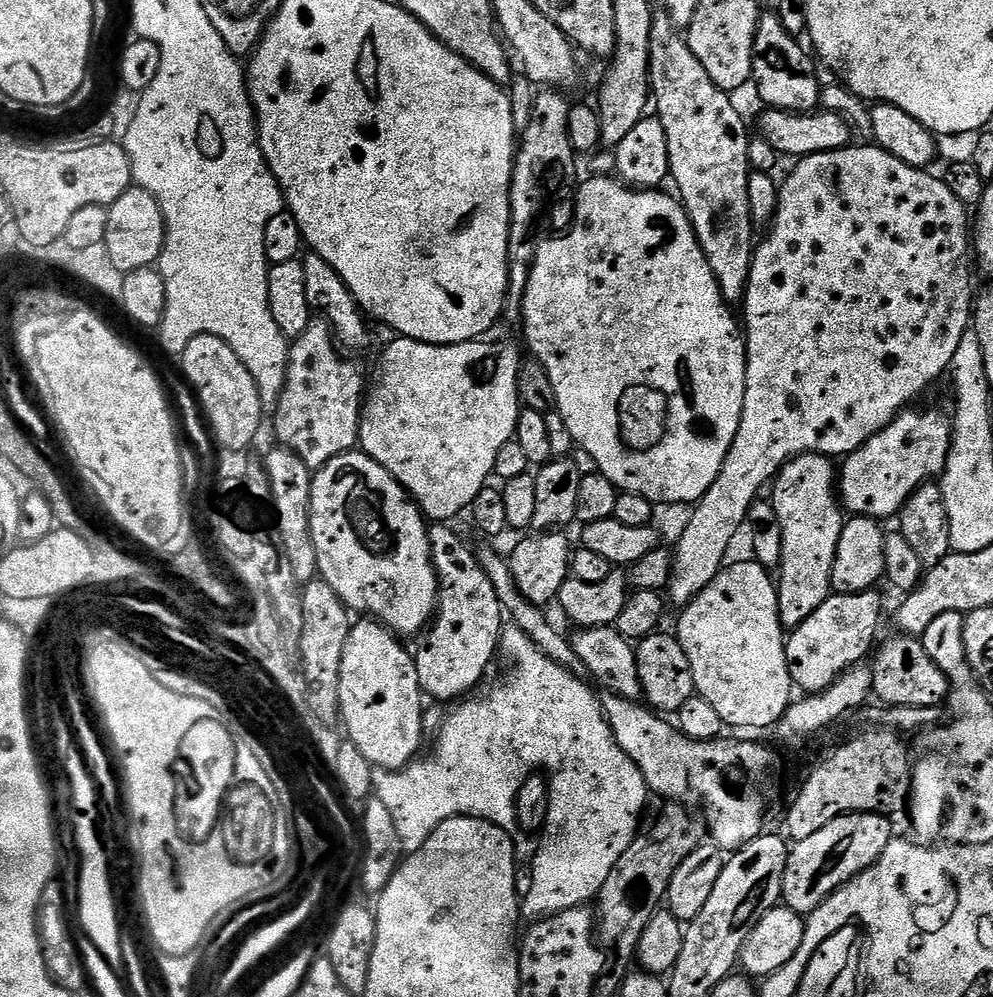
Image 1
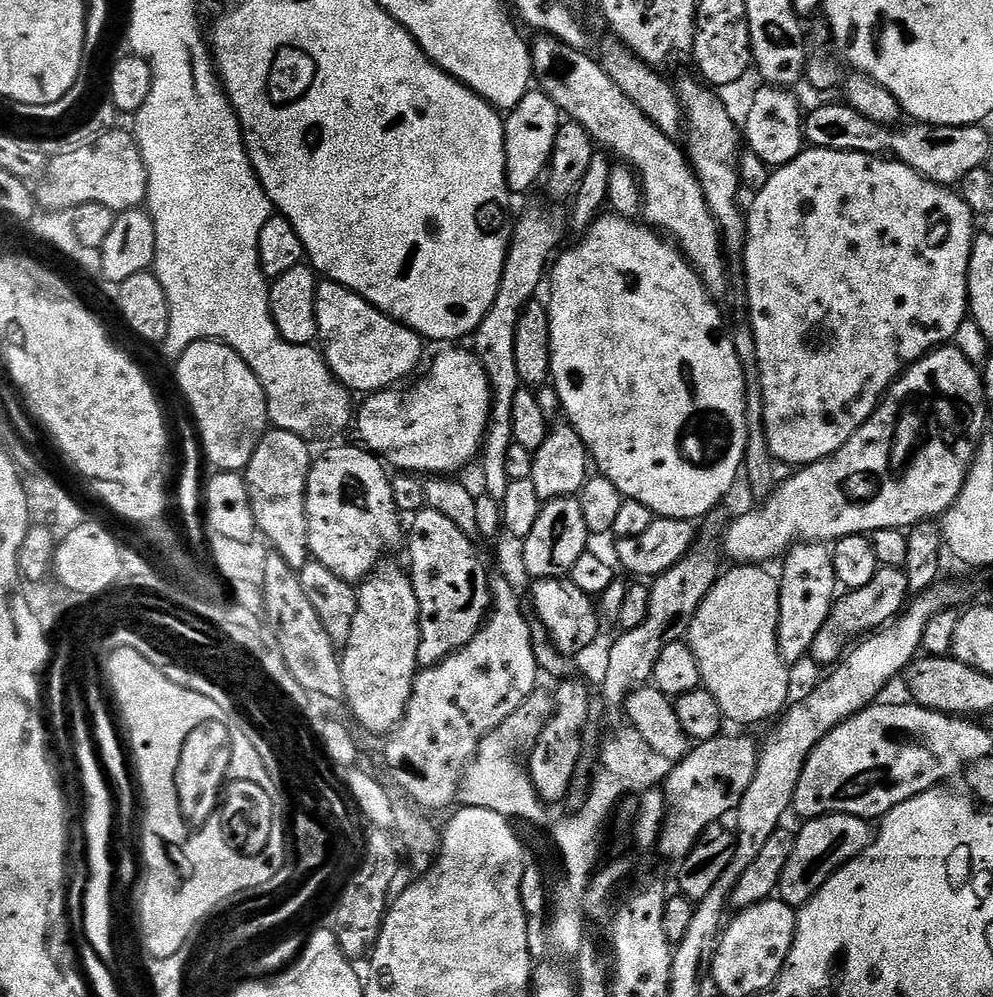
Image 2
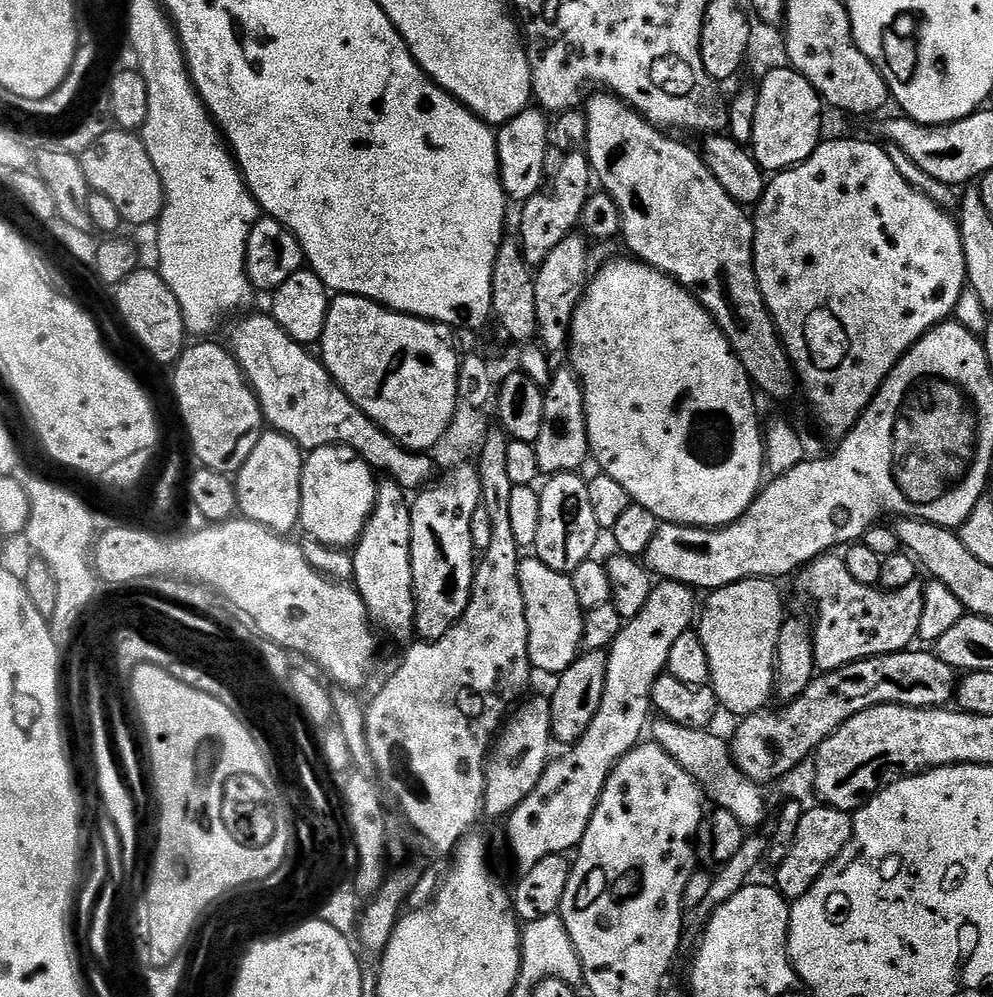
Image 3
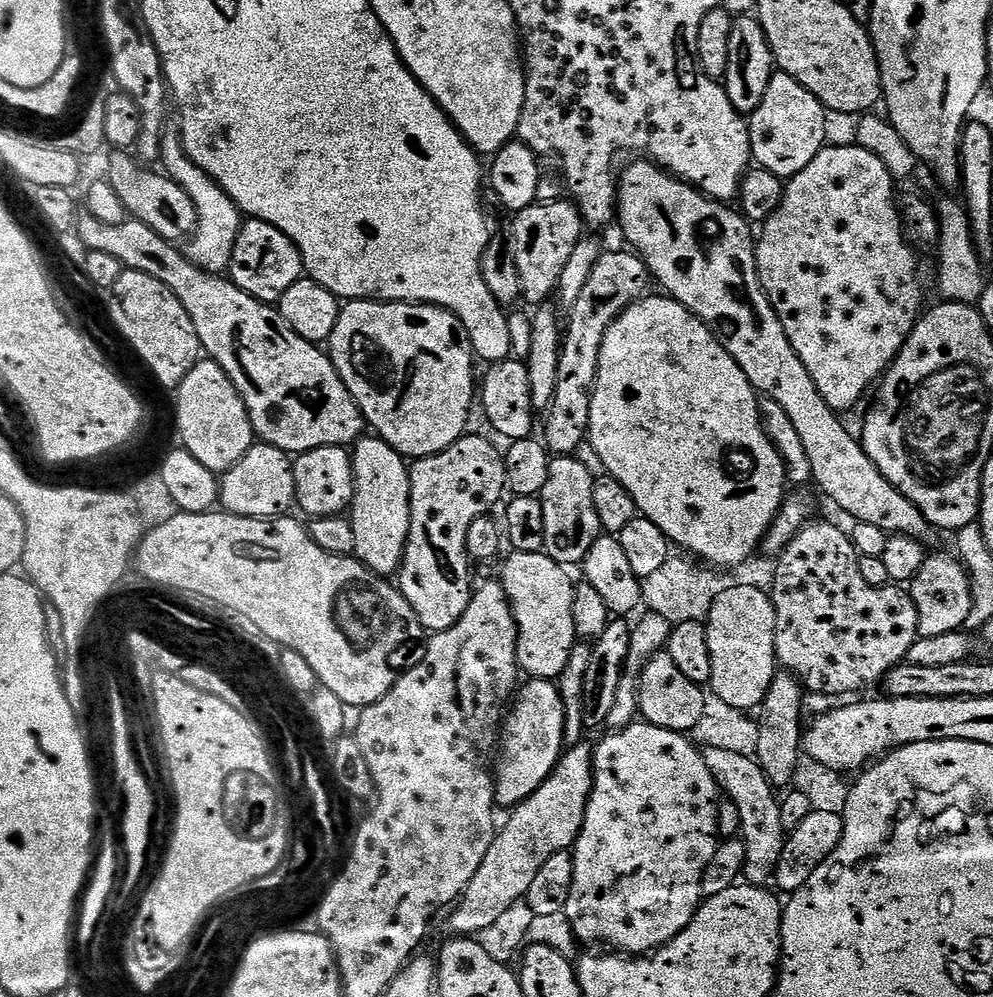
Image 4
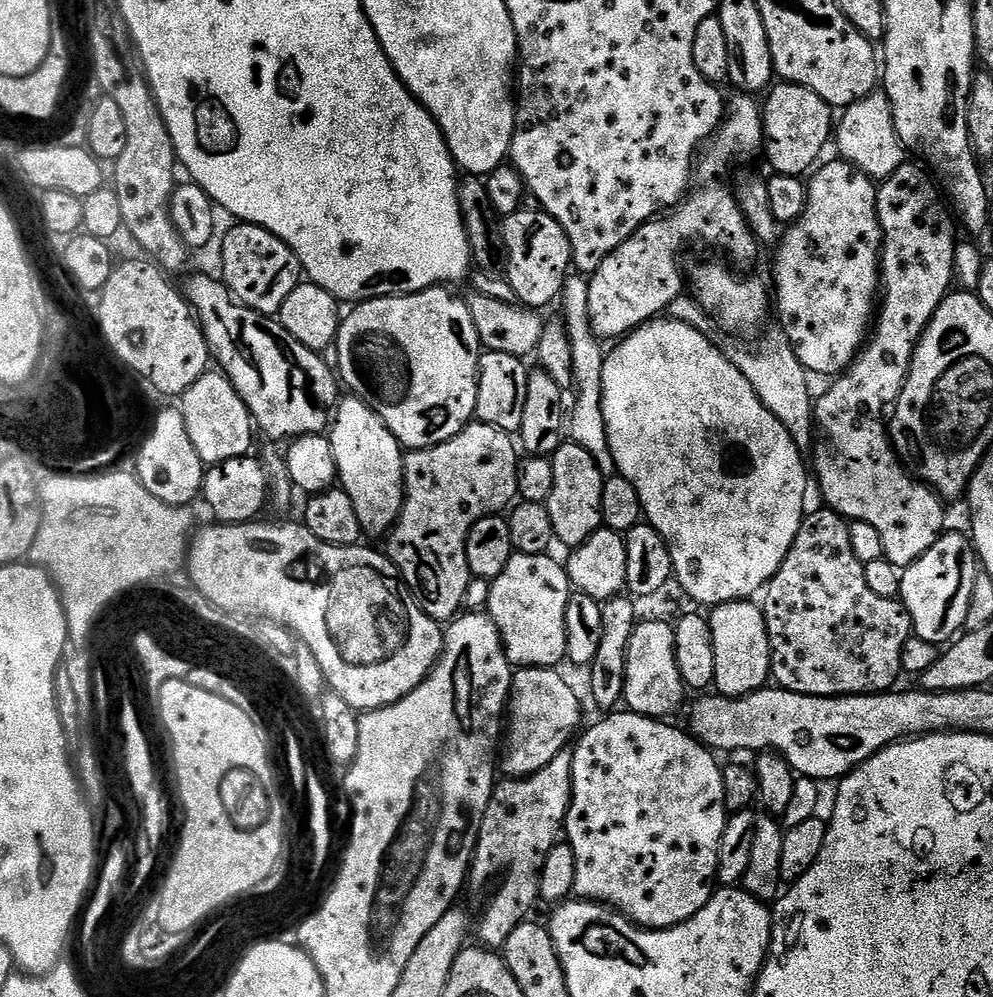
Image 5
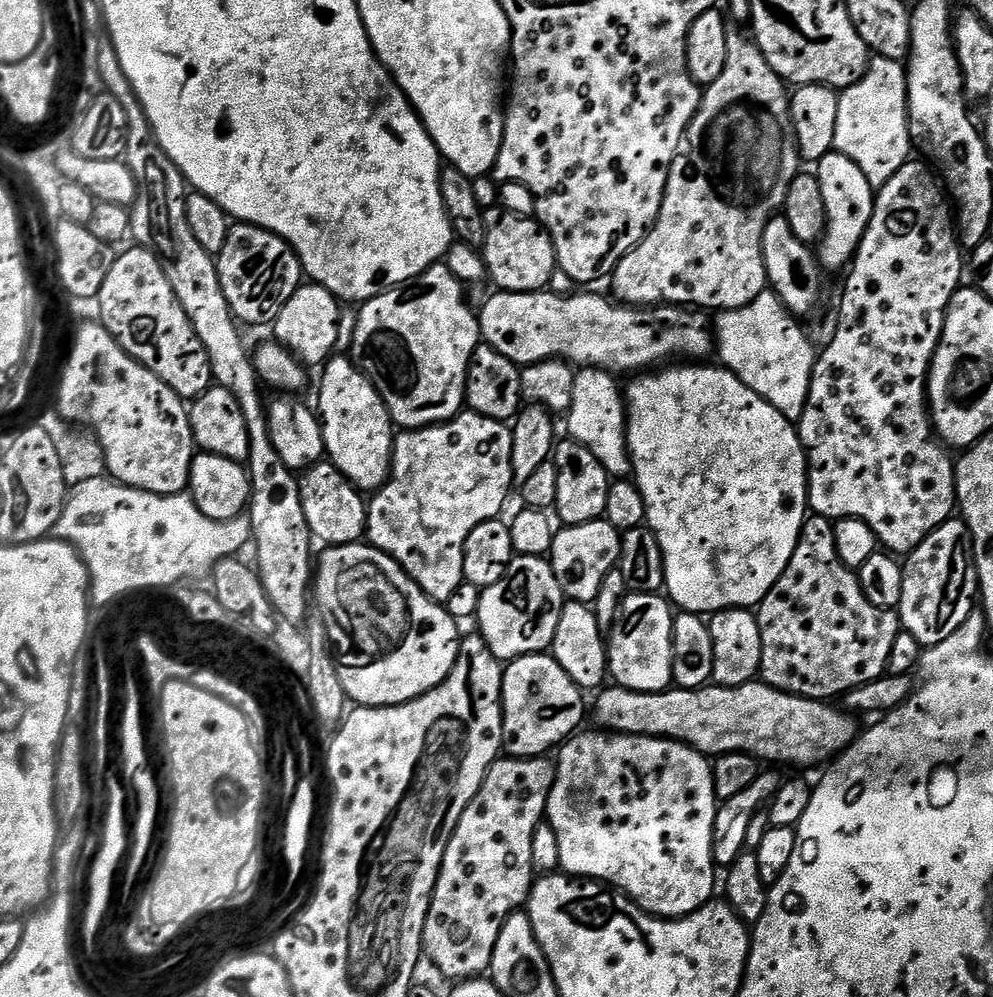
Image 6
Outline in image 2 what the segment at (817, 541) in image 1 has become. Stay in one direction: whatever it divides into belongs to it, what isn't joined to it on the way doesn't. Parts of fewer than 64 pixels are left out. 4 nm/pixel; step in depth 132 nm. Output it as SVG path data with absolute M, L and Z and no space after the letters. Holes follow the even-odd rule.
M801 542L788 549L783 557L784 569L778 572L780 581L780 621L778 622L778 650L785 664L795 666L800 659L807 657L814 646L814 638L818 638L818 630L826 626L832 613L832 606L838 599L836 571L829 545L824 542Z

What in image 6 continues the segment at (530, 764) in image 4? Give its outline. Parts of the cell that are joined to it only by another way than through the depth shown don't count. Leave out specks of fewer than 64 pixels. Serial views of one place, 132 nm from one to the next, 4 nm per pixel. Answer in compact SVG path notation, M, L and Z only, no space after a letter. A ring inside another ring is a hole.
M551 654L520 656L504 668L504 746L509 757L540 756L559 749L581 727L585 693Z

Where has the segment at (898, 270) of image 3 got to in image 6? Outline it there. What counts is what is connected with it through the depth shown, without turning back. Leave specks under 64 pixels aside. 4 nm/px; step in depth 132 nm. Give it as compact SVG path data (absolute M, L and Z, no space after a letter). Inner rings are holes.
M830 151L815 165L814 175L822 186L822 202L828 225L824 227L824 235L818 241L818 261L825 273L831 274L851 265L866 230L870 226L870 218L874 215L876 192L870 186L866 174L850 162L841 152Z

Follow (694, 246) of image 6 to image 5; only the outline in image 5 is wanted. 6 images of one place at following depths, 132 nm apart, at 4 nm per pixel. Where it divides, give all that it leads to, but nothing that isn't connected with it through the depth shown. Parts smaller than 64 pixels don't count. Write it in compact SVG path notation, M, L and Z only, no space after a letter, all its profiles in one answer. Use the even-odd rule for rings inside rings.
M736 94L733 100L727 101L724 118L716 131L699 149L694 164L694 187L688 195L663 218L653 218L634 230L634 234L630 234L630 238L626 238L626 242L622 242L622 246L611 252L602 266L591 273L588 322L597 338L604 342L619 341L635 328L667 313L670 302L685 295L686 276L682 264L676 261L684 240L704 236L706 243L721 248L725 257L733 256L740 264L755 258L758 249L756 235L748 227L737 193L728 189L728 180L724 176L731 174L735 164L748 164L756 155L761 155L763 147L761 101L752 94Z

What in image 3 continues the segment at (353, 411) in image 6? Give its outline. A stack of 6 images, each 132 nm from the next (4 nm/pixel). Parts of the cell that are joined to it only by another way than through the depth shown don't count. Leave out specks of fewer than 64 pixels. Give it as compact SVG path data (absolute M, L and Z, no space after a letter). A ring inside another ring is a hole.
M387 478L379 481L376 489L376 505L372 516L366 522L364 533L354 545L354 587L359 592L366 606L372 623L377 629L385 628L388 632L400 636L403 632L411 633L416 623L416 594L412 591L412 510L406 499L405 489Z

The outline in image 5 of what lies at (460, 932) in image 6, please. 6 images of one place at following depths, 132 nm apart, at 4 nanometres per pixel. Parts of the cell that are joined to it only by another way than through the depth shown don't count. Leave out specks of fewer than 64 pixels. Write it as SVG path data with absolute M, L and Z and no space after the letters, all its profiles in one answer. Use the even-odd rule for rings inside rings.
M565 750L560 752L554 762L550 762L542 770L529 776L519 778L504 778L492 790L492 796L482 809L484 817L480 820L480 829L476 832L476 849L470 852L470 863L466 868L466 884L472 888L484 888L491 880L504 876L504 881L496 888L496 893L488 900L484 913L480 916L479 943L489 950L503 949L506 938L519 924L525 921L532 903L538 900L537 877L532 874L532 867L536 864L536 851L540 848L540 835L544 832L548 820L559 814L565 813L568 802L572 799L572 754Z

